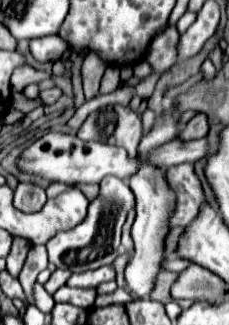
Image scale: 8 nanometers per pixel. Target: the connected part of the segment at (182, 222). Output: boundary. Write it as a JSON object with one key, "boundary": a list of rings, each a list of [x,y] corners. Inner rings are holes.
{"boundary":[[[178,164],[168,168],[166,172],[170,186],[178,192],[178,208],[170,218],[170,226],[188,226],[196,216],[204,202],[204,190],[200,178],[194,172],[194,164]]]}

